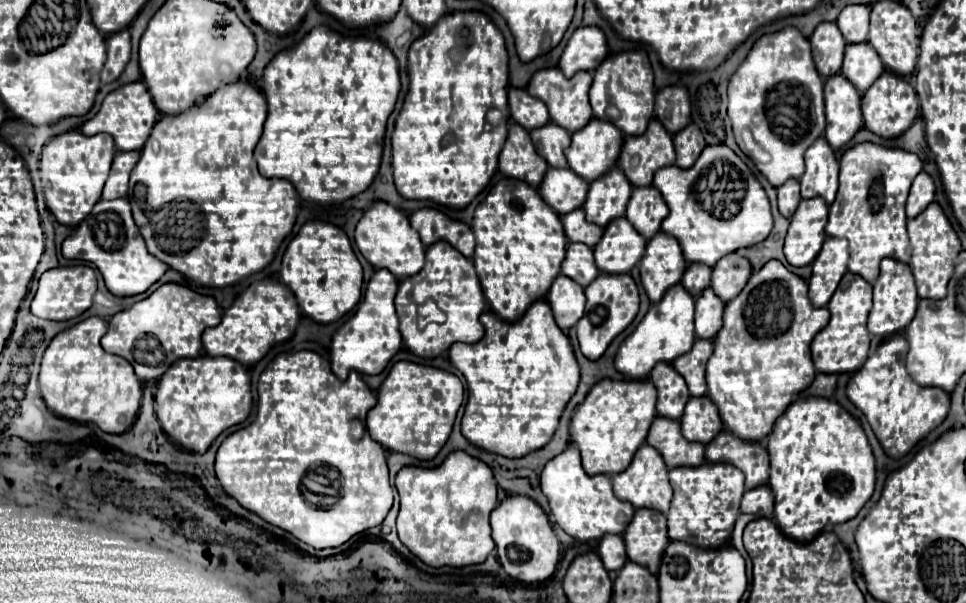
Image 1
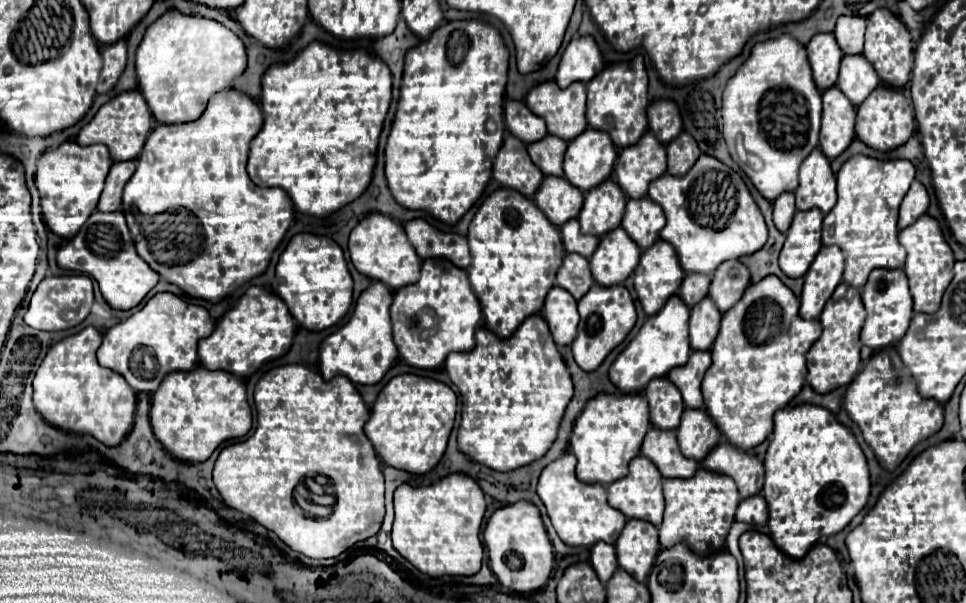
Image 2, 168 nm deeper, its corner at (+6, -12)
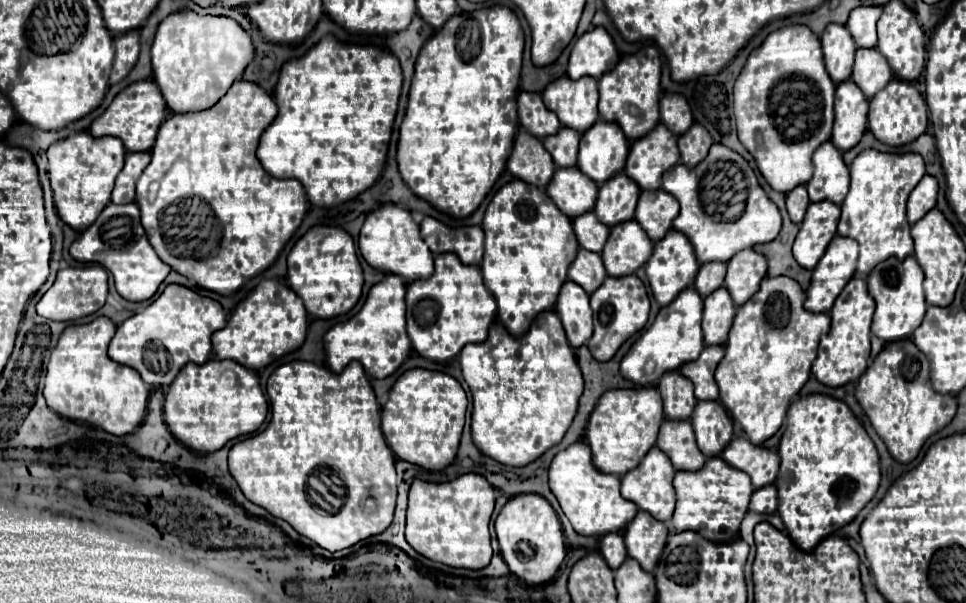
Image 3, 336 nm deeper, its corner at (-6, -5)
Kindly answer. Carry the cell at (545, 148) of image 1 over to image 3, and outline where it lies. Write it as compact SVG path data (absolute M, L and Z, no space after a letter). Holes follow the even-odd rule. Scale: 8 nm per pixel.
M560 127L556 135L544 137L542 143L546 151L552 155L556 167L574 167L578 155L578 141L580 133L570 127Z

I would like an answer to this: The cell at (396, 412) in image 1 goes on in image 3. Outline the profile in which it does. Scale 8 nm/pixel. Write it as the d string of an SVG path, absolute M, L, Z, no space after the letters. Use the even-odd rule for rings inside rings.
M410 369L394 383L390 399L382 409L382 433L386 443L398 459L428 471L442 471L456 457L466 405L466 391L454 377L440 371Z

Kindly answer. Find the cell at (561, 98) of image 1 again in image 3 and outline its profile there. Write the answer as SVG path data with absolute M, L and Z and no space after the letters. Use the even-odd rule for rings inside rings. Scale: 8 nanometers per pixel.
M564 75L546 85L542 99L546 107L558 115L564 127L578 133L590 129L598 119L598 81L594 77L572 81Z

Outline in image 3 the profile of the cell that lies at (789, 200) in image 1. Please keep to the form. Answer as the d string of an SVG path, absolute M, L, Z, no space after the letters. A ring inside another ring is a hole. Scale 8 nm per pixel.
M798 185L790 193L786 193L786 209L788 209L788 215L794 223L802 223L808 205L810 205L810 199L808 199L804 185Z

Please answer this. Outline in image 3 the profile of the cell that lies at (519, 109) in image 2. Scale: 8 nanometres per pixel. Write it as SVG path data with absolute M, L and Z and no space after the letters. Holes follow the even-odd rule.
M522 91L518 95L518 119L526 131L540 139L546 135L554 135L554 131L560 129L558 117L550 109L546 109L540 93Z

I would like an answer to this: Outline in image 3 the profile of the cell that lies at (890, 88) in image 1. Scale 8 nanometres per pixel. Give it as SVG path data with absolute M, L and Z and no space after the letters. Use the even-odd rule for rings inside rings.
M892 79L874 99L870 101L870 113L868 113L868 129L874 133L874 137L886 145L906 145L914 139L918 139L928 127L928 105L924 97L918 93L916 87L912 87L908 81Z

